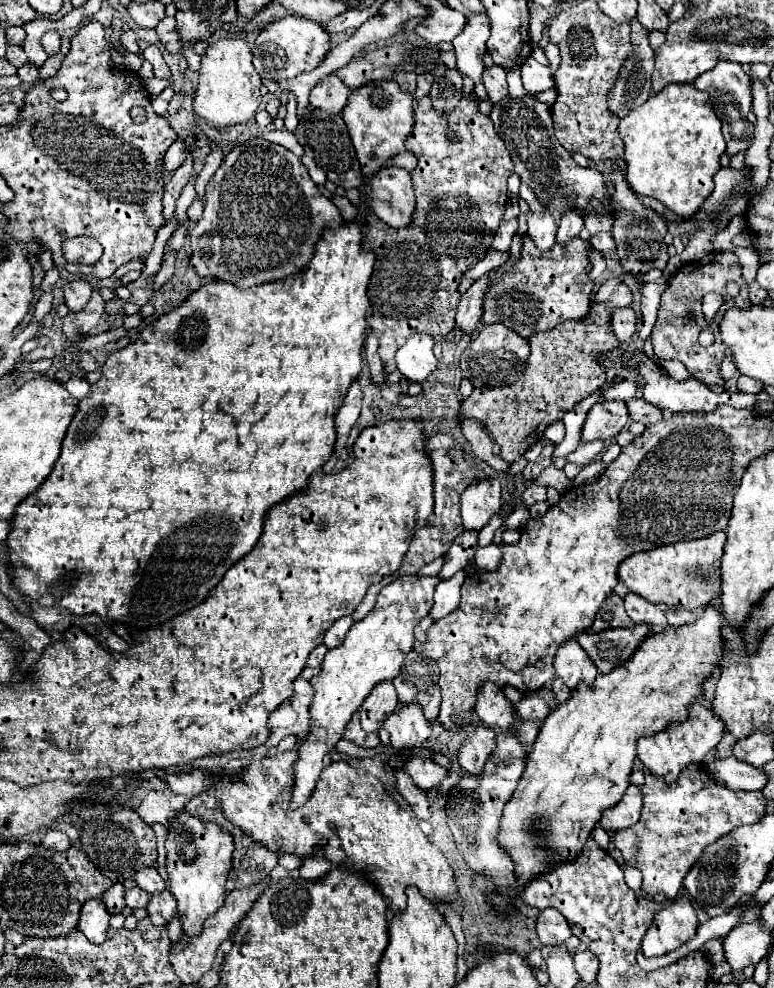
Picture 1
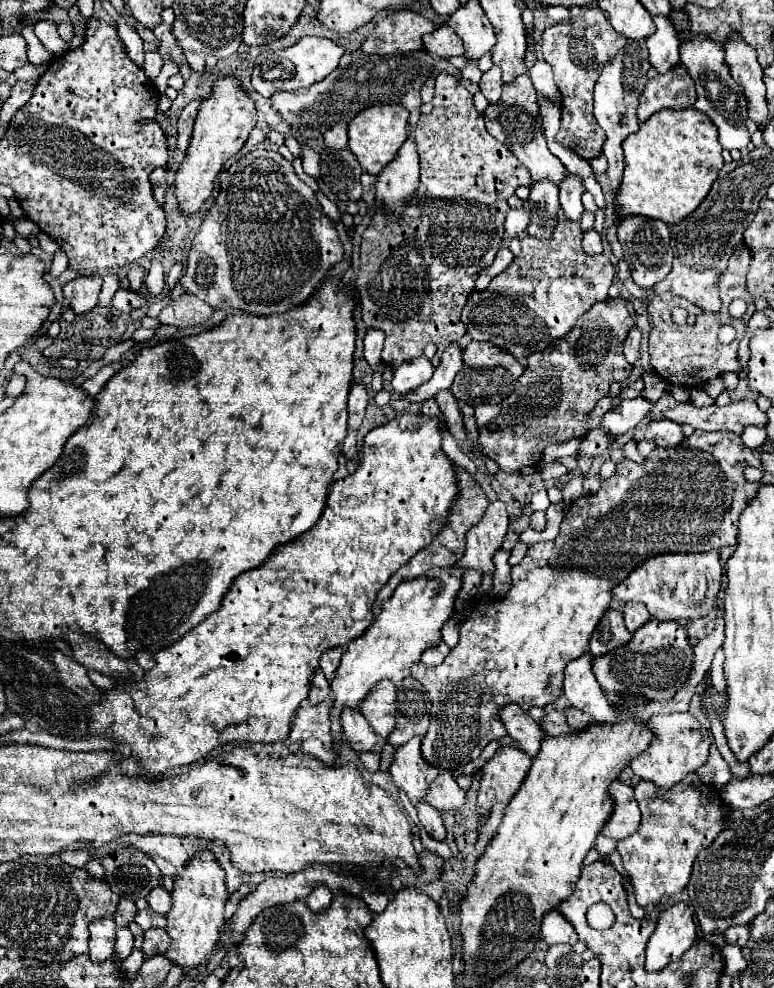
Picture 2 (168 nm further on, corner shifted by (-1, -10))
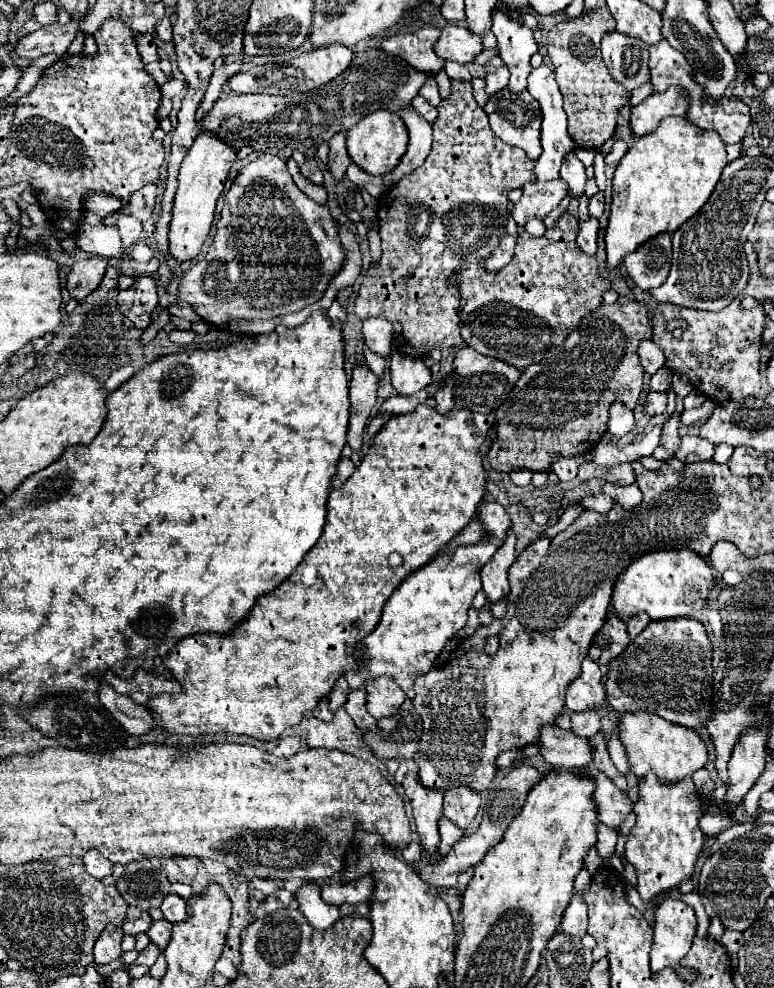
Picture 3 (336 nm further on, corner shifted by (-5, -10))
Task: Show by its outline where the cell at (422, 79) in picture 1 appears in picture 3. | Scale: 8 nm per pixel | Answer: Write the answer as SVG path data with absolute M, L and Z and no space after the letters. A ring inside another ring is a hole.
M431 76L425 84L423 84L423 88L421 88L421 92L419 92L429 104L433 104L433 106L437 106L439 102L441 102L441 96L439 96L439 86L437 86L437 82L435 82L435 78Z

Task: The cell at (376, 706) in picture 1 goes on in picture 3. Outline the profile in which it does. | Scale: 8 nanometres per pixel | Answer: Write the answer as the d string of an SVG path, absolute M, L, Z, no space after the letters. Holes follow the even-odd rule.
M381 676L381 680L371 680L367 684L365 708L373 718L381 720L381 718L393 716L405 698L407 698L405 692L401 692L401 688L393 684L393 680L389 680L387 676Z

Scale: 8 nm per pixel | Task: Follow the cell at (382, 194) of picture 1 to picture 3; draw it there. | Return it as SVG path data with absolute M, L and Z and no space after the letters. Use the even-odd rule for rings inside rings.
M411 108L401 110L401 118L409 130L409 146L401 162L389 174L383 176L387 188L397 184L407 174L411 174L415 168L419 168L425 162L427 154L431 152L431 124L421 120L421 116L415 116Z

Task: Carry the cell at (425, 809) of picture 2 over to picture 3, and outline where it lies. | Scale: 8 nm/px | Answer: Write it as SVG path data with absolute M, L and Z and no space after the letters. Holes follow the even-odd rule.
M445 816L439 820L439 836L441 836L441 844L439 844L439 854L445 856L445 852L449 852L449 848L463 836L463 830L459 830L451 820L447 820Z

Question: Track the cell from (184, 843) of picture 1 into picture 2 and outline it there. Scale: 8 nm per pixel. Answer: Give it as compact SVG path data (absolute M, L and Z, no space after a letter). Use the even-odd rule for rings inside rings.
M201 848L197 856L191 858L183 872L175 878L175 888L171 896L173 908L167 914L167 934L171 938L171 946L167 948L165 956L169 956L171 964L181 966L183 970L191 970L213 954L213 948L217 946L219 934L225 924L225 872L207 848Z

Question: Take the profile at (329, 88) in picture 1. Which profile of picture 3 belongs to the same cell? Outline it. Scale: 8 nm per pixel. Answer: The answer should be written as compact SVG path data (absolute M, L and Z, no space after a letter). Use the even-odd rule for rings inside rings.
M341 132L329 140L329 168L331 168L333 178L337 178L337 180L345 174L347 166L351 164L351 156L347 154L345 138L347 138L347 134Z

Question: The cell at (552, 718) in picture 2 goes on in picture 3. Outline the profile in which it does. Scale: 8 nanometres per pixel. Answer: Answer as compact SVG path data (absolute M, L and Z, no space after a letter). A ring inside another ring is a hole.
M595 710L589 712L571 712L571 732L577 736L593 736L599 732L599 716Z

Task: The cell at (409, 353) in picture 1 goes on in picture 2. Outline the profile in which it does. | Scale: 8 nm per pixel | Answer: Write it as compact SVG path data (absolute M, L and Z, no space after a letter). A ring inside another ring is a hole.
M421 356L417 360L405 362L399 368L395 368L391 384L397 394L407 394L407 392L415 390L417 386L425 384L431 378L431 374L433 374L431 362L425 356Z

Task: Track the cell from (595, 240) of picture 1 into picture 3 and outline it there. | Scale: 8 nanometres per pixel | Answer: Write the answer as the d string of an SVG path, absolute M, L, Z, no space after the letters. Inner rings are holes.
M589 218L587 222L579 224L579 236L577 236L577 244L583 252L587 252L589 256L593 256L597 252L597 234L599 234L599 220Z

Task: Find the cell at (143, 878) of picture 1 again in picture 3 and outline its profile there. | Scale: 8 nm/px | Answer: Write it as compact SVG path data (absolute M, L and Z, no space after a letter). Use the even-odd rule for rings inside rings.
M167 894L165 900L163 900L163 904L159 908L161 908L165 920L169 920L169 922L181 922L187 916L187 904L185 904L185 900L179 898L179 896L175 896L175 894Z

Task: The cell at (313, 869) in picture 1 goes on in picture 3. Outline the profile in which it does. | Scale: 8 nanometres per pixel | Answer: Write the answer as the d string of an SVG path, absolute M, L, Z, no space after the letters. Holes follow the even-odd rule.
M313 882L301 886L295 892L295 898L299 902L299 910L305 914L309 924L313 924L313 928L323 930L339 920L339 906L325 904L319 896L319 888Z

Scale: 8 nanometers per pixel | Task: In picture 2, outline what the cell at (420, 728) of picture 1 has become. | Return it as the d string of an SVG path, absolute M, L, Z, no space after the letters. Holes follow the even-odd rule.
M415 736L405 746L397 748L395 762L389 774L393 778L393 784L403 790L417 806L419 802L425 802L425 792L429 790L429 784L437 778L439 770L423 760L421 738Z

